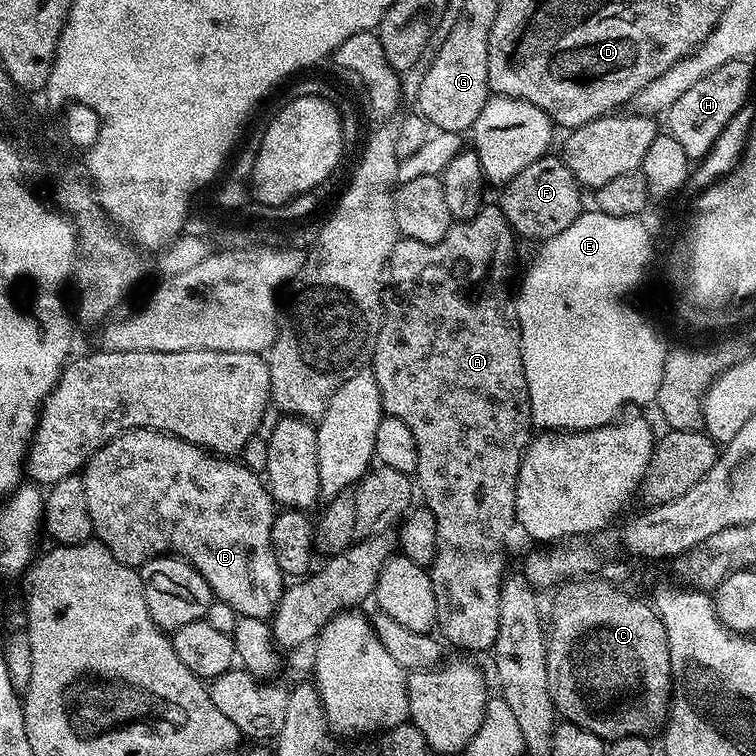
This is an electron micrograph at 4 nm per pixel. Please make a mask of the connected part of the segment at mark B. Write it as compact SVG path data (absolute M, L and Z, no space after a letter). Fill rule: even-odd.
M130 428L125 430L121 436L115 436L106 446L98 449L84 465L82 475L86 490L86 506L92 519L95 539L108 548L110 554L114 554L114 558L118 558L118 562L139 566L145 564L153 556L175 554L187 560L189 564L194 566L194 570L198 570L198 574L202 574L202 578L206 578L213 597L226 602L226 606L230 606L236 611L237 617L250 616L259 620L268 620L276 613L276 607L286 587L286 577L274 558L274 550L270 542L274 501L265 481L259 475L256 477L246 465L236 463L240 462L232 458L221 458L211 451L199 448L196 444L173 436L171 432L159 432L153 428Z

